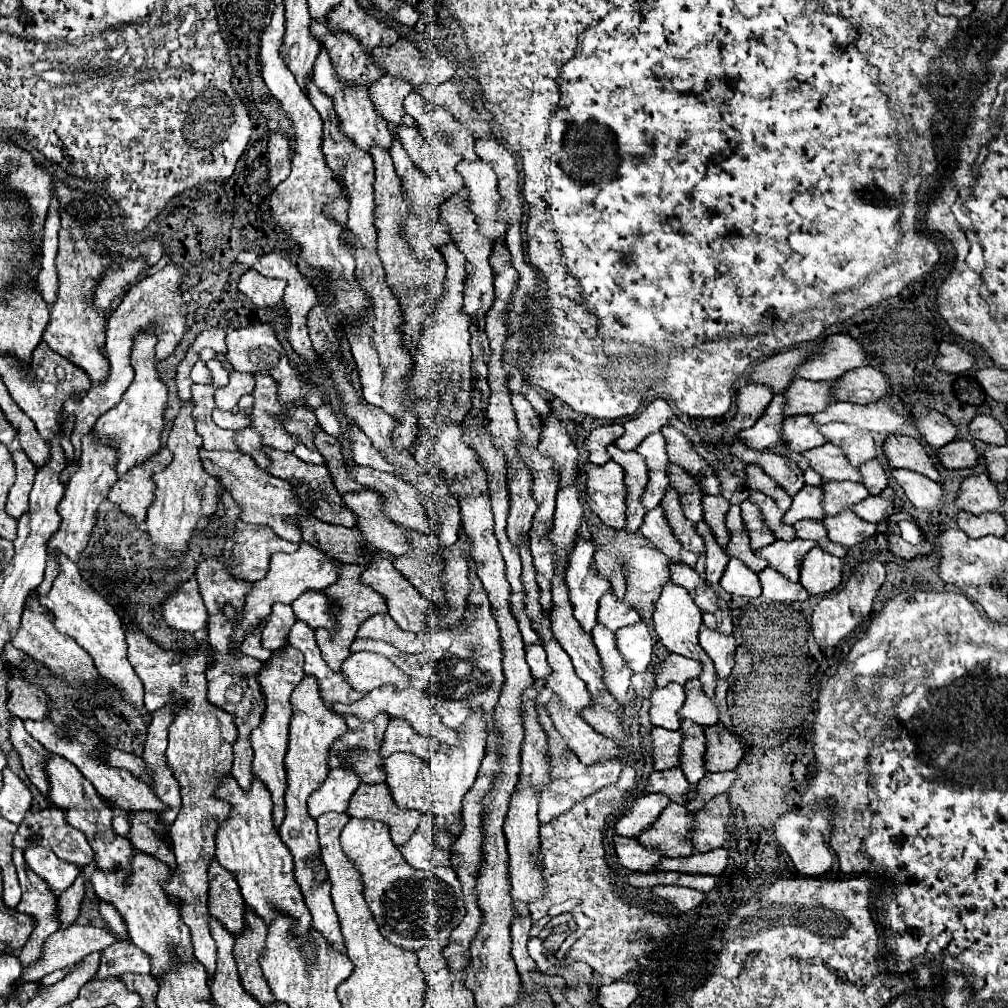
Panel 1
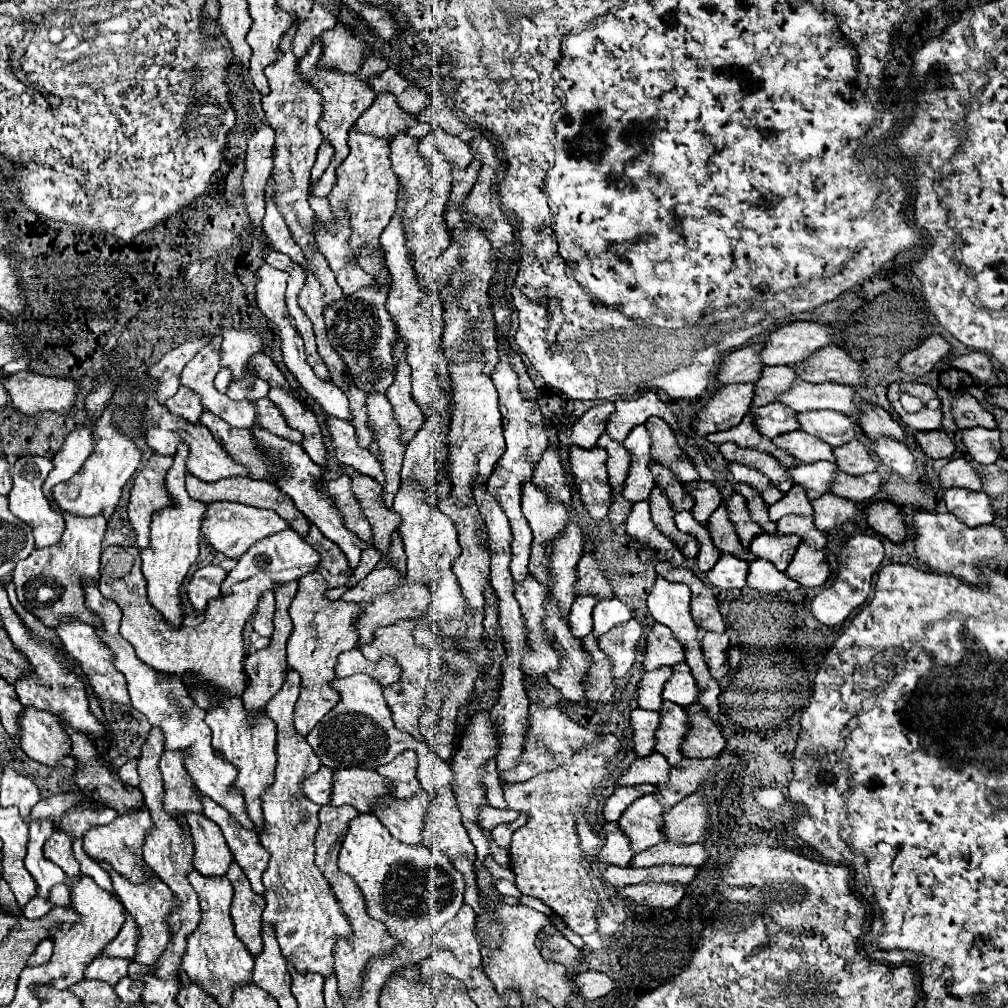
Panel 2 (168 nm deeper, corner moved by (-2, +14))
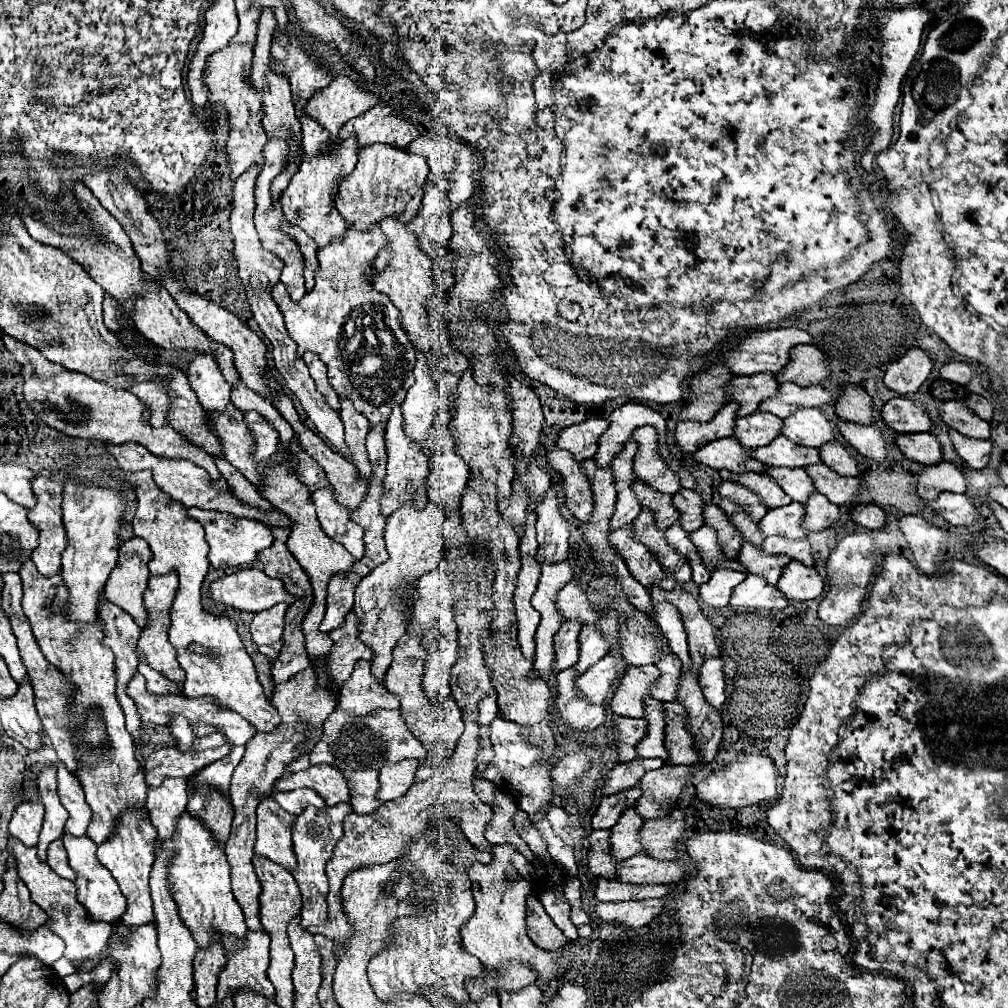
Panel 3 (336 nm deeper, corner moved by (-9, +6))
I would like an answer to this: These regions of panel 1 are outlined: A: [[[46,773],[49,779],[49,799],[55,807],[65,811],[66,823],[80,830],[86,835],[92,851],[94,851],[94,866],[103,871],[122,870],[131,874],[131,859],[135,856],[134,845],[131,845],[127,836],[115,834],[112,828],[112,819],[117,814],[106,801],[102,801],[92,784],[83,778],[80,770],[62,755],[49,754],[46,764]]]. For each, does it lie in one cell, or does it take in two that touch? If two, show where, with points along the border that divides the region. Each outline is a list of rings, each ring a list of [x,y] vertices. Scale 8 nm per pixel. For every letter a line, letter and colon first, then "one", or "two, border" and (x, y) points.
A: one

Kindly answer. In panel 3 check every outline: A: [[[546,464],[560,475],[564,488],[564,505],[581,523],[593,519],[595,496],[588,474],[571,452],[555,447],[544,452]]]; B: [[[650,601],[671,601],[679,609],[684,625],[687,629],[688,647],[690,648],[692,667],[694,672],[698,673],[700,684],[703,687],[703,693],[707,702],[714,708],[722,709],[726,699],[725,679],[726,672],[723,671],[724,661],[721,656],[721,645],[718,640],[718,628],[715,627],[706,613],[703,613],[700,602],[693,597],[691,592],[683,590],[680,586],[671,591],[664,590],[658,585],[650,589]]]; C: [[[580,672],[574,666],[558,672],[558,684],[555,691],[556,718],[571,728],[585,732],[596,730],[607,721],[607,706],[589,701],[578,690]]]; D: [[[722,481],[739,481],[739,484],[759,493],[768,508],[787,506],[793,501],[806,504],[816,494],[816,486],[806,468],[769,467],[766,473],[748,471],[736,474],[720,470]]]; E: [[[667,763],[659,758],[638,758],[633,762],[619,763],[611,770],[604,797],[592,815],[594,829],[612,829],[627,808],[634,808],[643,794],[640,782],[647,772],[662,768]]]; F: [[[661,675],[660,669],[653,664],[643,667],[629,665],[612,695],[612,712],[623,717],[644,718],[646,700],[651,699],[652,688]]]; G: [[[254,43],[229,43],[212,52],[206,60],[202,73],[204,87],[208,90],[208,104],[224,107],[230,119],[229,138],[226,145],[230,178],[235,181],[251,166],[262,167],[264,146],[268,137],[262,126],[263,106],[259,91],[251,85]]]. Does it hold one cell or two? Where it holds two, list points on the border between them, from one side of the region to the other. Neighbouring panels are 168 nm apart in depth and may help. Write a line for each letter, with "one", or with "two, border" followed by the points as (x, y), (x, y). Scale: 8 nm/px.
A: one
B: two, border (720, 655), (710, 657), (697, 670), (698, 672)
C: one
D: two, border (766, 473), (779, 486), (793, 500)
E: two, border (639, 787), (636, 786), (629, 790), (604, 795)
F: one
G: one

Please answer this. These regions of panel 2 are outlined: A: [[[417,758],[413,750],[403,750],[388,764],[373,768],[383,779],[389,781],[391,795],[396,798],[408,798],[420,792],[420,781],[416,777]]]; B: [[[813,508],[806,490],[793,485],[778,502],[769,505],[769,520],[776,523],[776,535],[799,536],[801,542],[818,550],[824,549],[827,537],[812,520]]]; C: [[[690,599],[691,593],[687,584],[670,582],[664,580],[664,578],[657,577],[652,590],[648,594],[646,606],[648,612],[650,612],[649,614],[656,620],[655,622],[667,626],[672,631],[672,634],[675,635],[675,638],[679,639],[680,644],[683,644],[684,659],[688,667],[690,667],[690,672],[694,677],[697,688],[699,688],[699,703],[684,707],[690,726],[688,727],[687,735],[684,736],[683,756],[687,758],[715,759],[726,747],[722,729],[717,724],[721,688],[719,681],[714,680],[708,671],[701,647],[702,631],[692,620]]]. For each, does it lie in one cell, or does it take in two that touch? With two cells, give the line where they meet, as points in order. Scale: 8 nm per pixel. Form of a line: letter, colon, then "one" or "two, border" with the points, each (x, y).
A: one
B: two, border (811, 517), (789, 513), (774, 522)
C: two, border (699, 704), (703, 706), (705, 712), (716, 722)

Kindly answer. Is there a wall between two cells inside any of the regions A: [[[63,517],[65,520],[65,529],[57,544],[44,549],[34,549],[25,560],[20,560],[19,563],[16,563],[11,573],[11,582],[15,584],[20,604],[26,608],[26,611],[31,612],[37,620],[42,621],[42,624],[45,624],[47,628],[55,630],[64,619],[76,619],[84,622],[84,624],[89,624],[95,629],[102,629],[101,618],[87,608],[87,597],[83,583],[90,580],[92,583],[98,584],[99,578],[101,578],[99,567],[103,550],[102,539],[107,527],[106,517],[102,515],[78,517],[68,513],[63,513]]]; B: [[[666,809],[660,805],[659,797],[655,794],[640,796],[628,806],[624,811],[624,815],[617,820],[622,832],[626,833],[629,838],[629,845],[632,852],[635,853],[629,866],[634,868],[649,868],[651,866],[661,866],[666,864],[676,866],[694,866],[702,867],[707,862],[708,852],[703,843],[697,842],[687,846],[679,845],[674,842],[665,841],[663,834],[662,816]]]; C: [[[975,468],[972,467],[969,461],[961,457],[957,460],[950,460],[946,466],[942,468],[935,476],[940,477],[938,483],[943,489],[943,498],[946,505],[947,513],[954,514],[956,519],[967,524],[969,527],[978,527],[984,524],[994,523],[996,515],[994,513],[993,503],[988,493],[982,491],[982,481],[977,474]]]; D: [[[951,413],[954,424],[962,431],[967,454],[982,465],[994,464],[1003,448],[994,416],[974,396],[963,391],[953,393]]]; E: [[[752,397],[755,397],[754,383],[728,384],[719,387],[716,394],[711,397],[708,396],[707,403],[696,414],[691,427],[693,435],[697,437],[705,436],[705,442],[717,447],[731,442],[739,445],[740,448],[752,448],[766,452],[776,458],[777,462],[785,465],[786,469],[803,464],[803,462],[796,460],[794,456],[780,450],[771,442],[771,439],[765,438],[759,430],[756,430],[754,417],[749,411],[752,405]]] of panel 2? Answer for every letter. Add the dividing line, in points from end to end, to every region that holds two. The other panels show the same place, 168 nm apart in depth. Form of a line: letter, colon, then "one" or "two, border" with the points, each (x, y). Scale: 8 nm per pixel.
A: one
B: two, border (664, 841), (646, 847), (635, 854)
C: two, border (943, 489), (960, 487), (981, 491)
D: two, border (996, 429), (975, 426), (961, 430)
E: two, border (748, 410), (740, 421), (732, 427), (713, 431), (706, 437)

